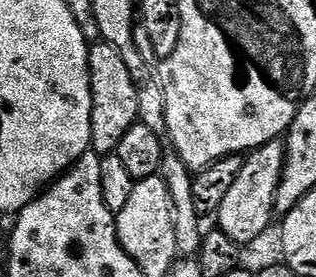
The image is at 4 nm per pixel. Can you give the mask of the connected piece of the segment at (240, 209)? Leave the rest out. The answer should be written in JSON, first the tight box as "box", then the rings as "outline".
{"box":[216,140,285,247],"outline":[[[280,140],[268,141],[260,149],[252,150],[242,160],[239,175],[235,175],[235,183],[231,183],[231,191],[227,191],[220,205],[216,206],[216,228],[240,247],[247,247],[268,231],[269,224],[272,223],[273,217],[275,218],[273,204],[284,166],[285,146]]]}

